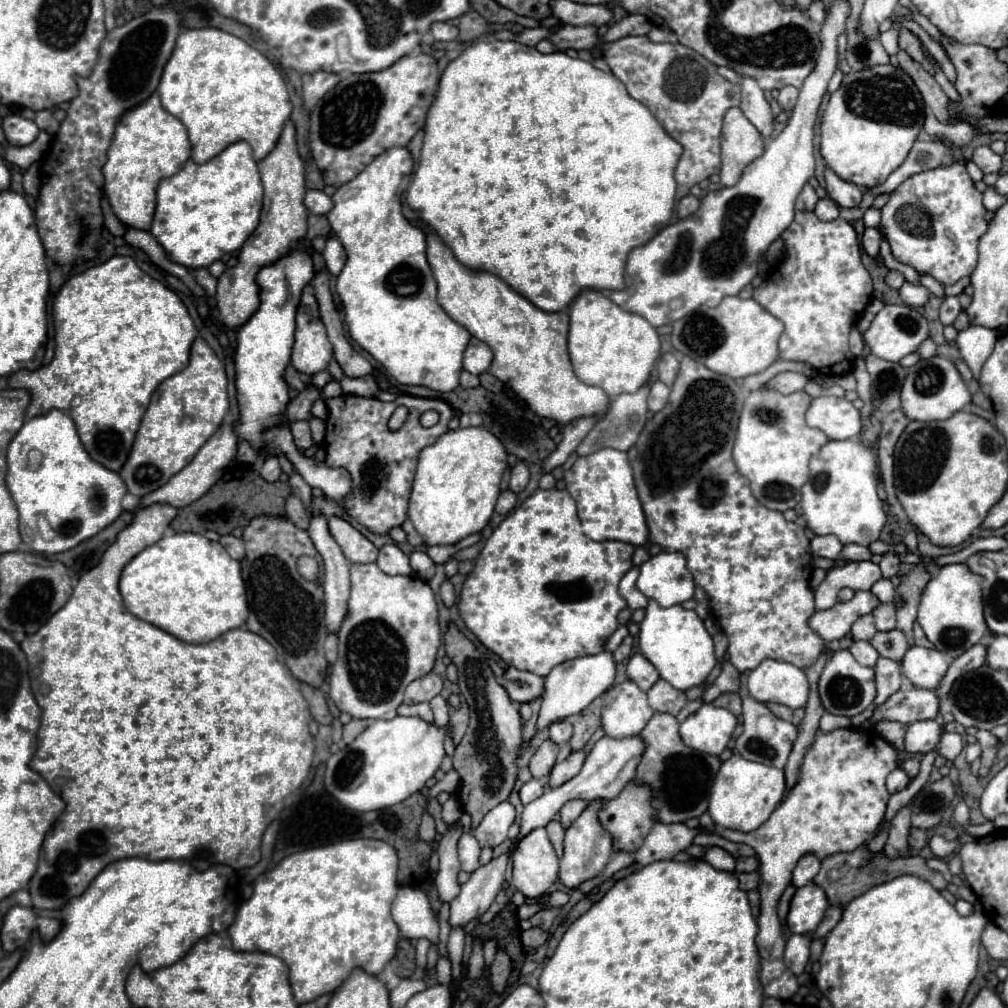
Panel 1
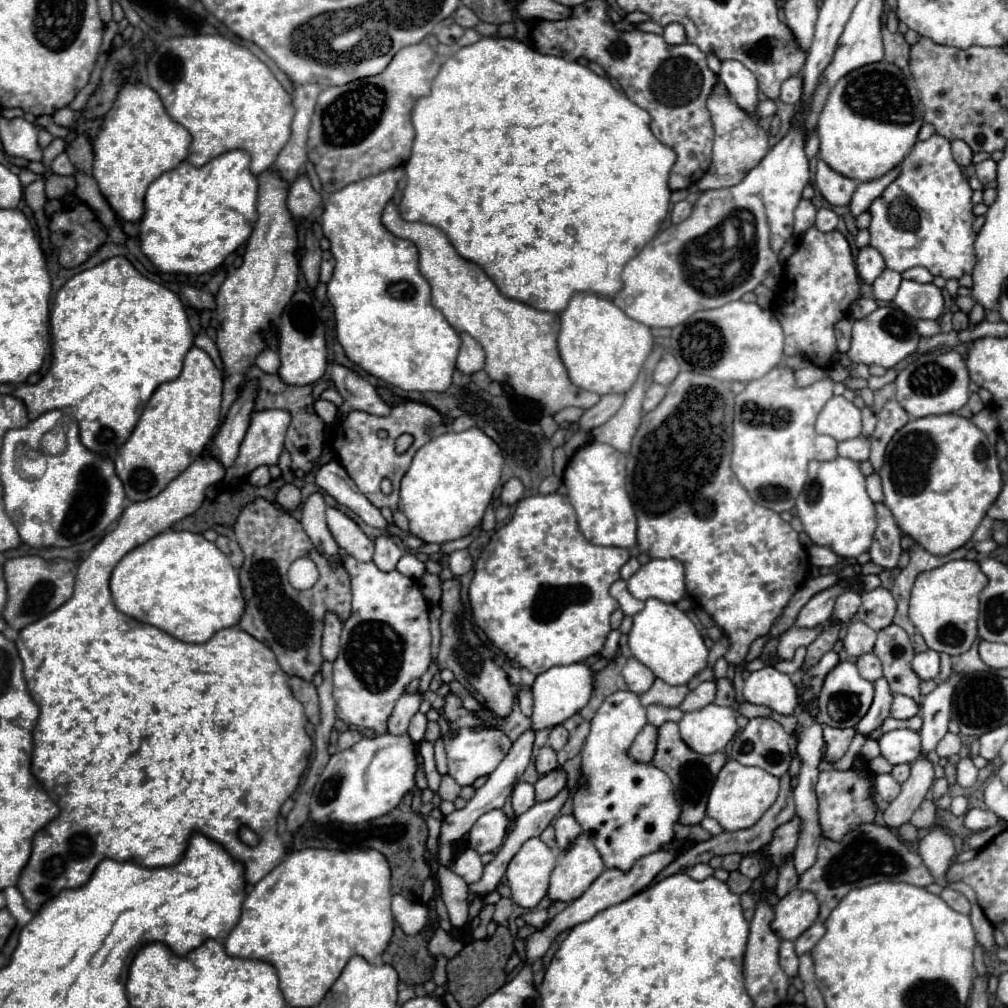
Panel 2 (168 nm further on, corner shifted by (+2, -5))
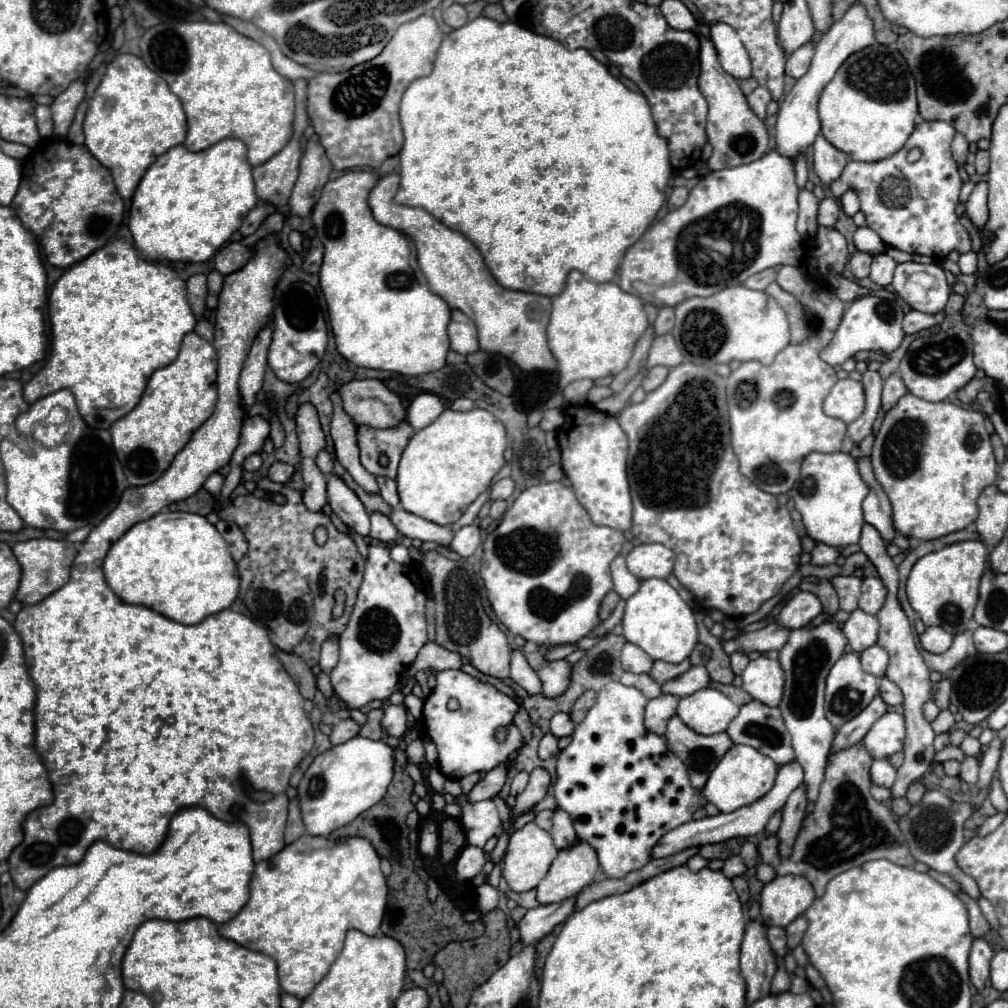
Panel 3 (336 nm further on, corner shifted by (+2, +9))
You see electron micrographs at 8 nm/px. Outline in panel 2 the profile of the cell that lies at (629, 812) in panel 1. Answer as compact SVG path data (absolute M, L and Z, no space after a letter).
M616 691L608 695L592 719L590 735L582 749L582 775L588 777L588 783L574 793L572 815L578 819L582 833L594 839L606 867L618 867L622 871L628 871L642 855L654 853L662 845L670 843L674 839L672 827L678 821L678 803L674 799L674 789L670 787L670 777L656 767L634 763L634 759L628 757L628 747L646 723L646 707L640 703L636 693Z

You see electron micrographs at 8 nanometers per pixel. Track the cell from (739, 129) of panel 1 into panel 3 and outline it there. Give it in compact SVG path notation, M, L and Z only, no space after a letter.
M698 35L700 41L700 77L698 77L698 89L708 101L708 123L706 123L706 135L708 143L712 145L712 157L706 161L708 167L726 169L726 167L738 167L752 163L760 159L768 151L768 131L762 119L758 119L752 109L746 103L744 93L740 91L736 79L726 73L718 65L718 57L714 53L714 45L708 37Z

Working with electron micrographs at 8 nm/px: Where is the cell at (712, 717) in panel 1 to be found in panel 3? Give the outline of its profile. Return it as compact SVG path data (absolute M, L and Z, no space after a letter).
M706 687L680 699L678 717L696 733L714 735L726 731L730 721L738 715L738 709L740 707L724 693Z

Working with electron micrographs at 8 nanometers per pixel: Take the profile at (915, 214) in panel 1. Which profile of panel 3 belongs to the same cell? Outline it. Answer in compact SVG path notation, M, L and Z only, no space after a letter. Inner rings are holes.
M946 121L918 123L906 145L888 159L862 163L848 161L842 175L830 183L830 191L836 199L848 189L858 193L866 225L876 231L888 247L896 247L906 253L928 255L934 259L946 257L950 251L970 251L970 237L956 215L960 195L958 165L950 155L950 143L956 129ZM918 147L922 157L916 163L908 163L906 155Z

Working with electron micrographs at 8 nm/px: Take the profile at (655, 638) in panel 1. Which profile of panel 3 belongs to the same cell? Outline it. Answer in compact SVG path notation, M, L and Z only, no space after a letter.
M644 579L640 583L640 589L626 599L622 627L624 637L630 643L642 647L652 659L670 663L682 663L698 643L698 629L692 609L664 579Z

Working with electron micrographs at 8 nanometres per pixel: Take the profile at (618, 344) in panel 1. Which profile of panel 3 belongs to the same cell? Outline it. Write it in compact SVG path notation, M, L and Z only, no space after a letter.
M570 271L566 289L552 297L552 313L546 329L548 347L558 363L560 387L578 379L618 375L630 361L632 349L648 327L642 299L622 291L616 283L588 281L580 271Z

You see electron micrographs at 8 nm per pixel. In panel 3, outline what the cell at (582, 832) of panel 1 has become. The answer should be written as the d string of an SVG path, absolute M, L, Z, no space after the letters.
M578 841L574 849L562 849L548 875L536 887L536 901L540 905L560 903L578 895L590 885L598 873L598 857L590 845Z

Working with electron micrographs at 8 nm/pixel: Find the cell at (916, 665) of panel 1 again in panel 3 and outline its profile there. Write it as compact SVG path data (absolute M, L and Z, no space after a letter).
M934 625L934 627L928 627L922 635L920 635L920 643L926 651L930 653L944 653L950 645L952 645L952 639L954 635L950 635L948 631L944 631L942 627Z

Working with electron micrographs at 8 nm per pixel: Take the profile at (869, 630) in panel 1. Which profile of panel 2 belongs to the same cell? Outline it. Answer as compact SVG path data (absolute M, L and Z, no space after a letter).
M852 619L848 623L848 635L844 637L844 649L850 657L858 657L862 653L870 653L876 643L876 631L866 623Z

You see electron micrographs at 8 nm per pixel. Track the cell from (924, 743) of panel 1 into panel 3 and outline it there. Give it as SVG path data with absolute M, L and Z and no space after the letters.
M896 711L884 713L864 735L862 745L874 759L886 759L896 751L902 751L904 743L904 721Z

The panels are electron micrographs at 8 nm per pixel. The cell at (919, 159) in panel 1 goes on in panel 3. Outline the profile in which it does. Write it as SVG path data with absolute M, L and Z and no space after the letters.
M846 191L846 193L842 195L840 203L842 203L842 209L844 209L844 213L846 213L848 217L854 217L854 215L860 211L860 201L858 201L858 195L856 195L854 191Z

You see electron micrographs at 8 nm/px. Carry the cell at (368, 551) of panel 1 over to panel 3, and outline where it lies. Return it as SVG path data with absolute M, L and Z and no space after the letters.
M338 475L328 477L328 501L332 505L332 511L348 527L352 527L362 537L370 533L370 517L368 517L362 501Z

